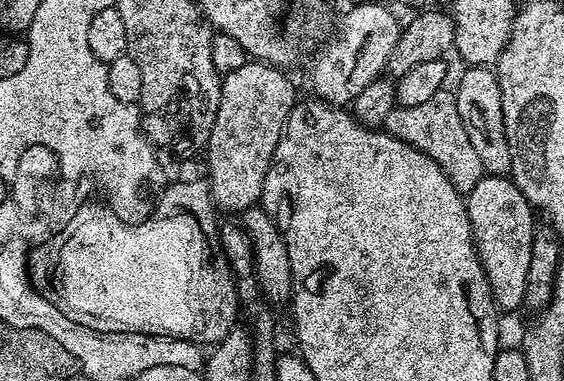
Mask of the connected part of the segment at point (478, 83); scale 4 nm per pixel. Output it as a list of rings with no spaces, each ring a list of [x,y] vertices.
[[[485,65],[466,66],[462,79],[455,86],[455,94],[463,129],[467,129],[467,138],[479,157],[479,165],[483,165],[486,175],[508,176],[511,172],[511,149],[505,136],[503,97],[499,93],[496,70]]]

